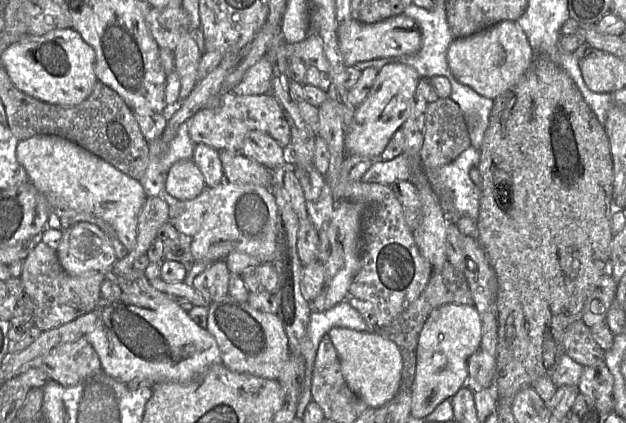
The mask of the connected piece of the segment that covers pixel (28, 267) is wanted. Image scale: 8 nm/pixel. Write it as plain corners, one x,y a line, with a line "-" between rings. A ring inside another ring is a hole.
41,241
24,259
20,278
24,292
31,296
35,303
35,325
41,331
47,331
94,310
102,299
100,288
105,275
104,272
69,275
61,267
56,250

